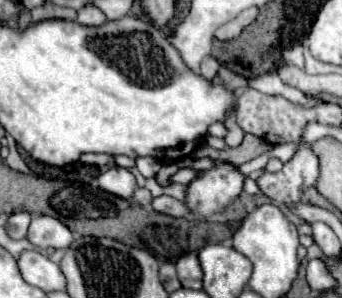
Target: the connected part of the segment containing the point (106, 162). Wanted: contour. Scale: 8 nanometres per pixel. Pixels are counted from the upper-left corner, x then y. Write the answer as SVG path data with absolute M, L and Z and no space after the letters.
M83 154L81 162L83 164L93 164L93 166L99 166L99 168L107 168L107 166L115 164L109 154Z

